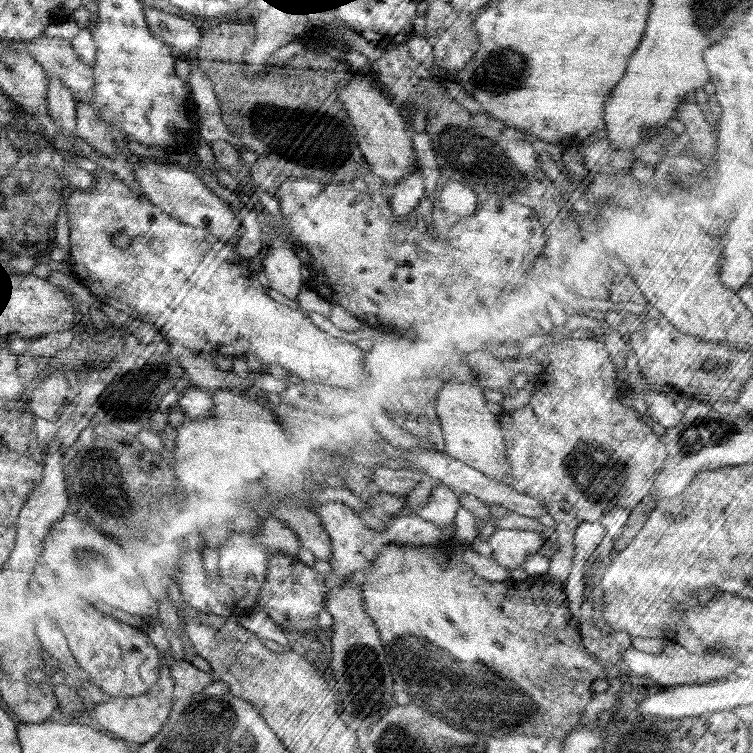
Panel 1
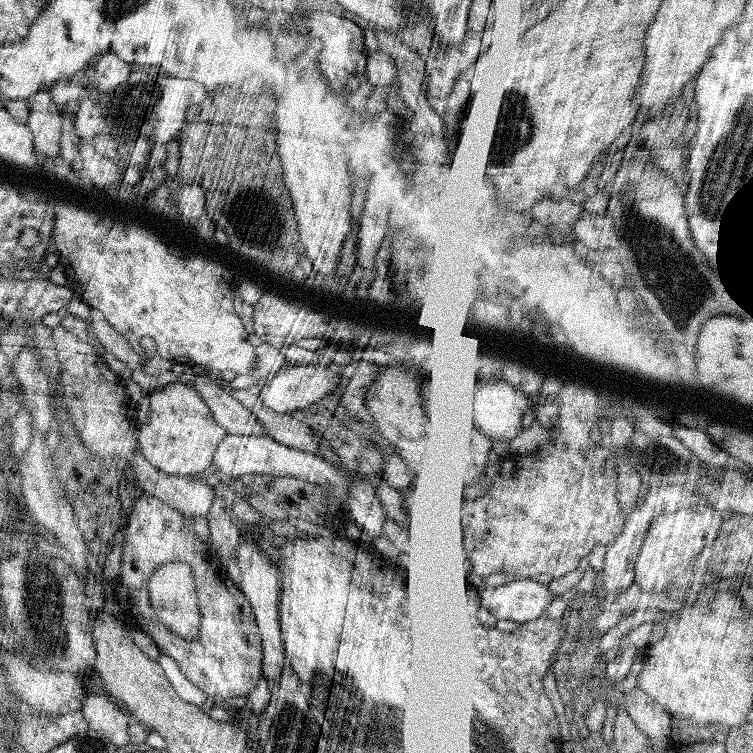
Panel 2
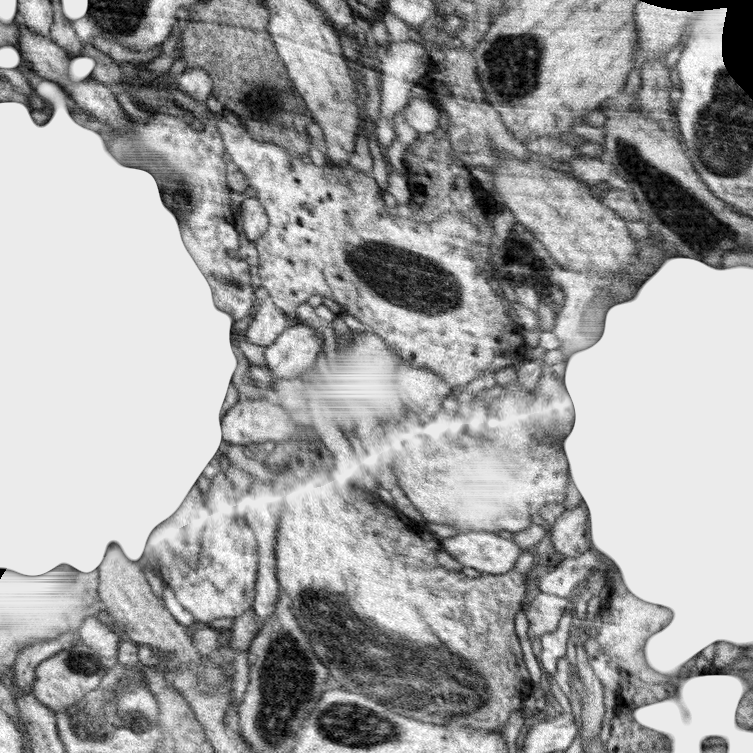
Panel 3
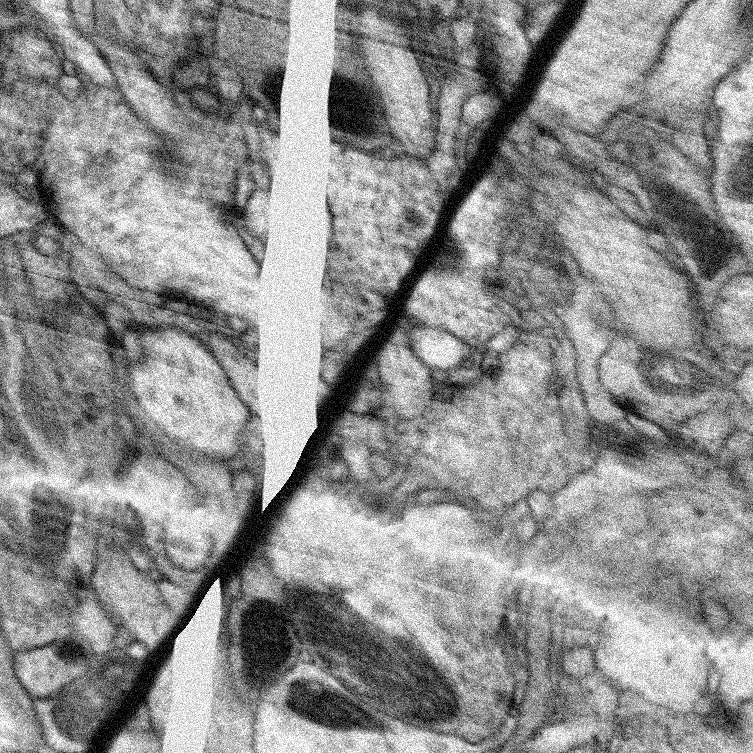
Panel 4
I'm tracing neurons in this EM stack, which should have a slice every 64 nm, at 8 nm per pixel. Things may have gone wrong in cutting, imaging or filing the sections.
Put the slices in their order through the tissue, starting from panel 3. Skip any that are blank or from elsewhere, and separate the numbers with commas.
3, 2, 4, 1

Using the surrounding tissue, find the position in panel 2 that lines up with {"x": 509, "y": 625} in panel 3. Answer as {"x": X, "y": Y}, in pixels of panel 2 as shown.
{"x": 536, "y": 680}

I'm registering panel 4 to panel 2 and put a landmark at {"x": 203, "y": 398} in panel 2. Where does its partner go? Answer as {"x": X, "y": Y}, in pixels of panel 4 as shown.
{"x": 211, "y": 352}

